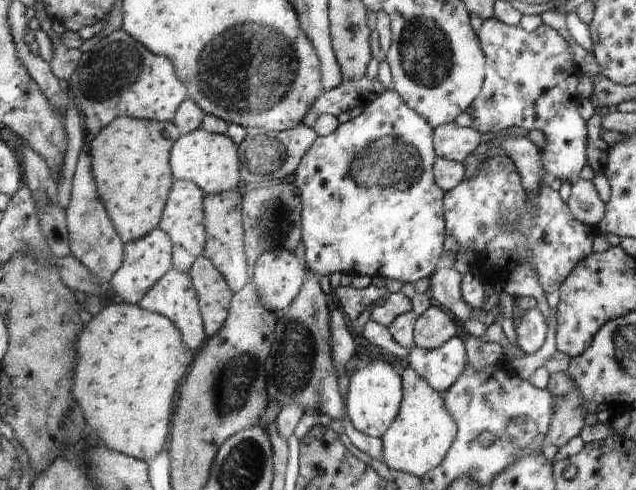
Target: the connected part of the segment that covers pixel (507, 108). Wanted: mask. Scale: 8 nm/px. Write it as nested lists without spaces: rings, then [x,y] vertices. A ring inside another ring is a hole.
[[[495,17],[484,20],[478,36],[482,48],[485,49],[488,66],[482,92],[470,106],[474,109],[470,116],[476,119],[477,129],[484,136],[490,132],[514,128],[515,125],[521,125],[528,130],[540,130],[546,137],[546,146],[540,150],[540,162],[549,173],[549,179],[559,178],[562,182],[570,183],[577,181],[580,171],[586,166],[588,130],[584,118],[578,114],[580,108],[578,80],[581,78],[578,78],[578,68],[572,60],[568,42],[549,25],[544,24],[528,32],[519,25],[507,25]]]

